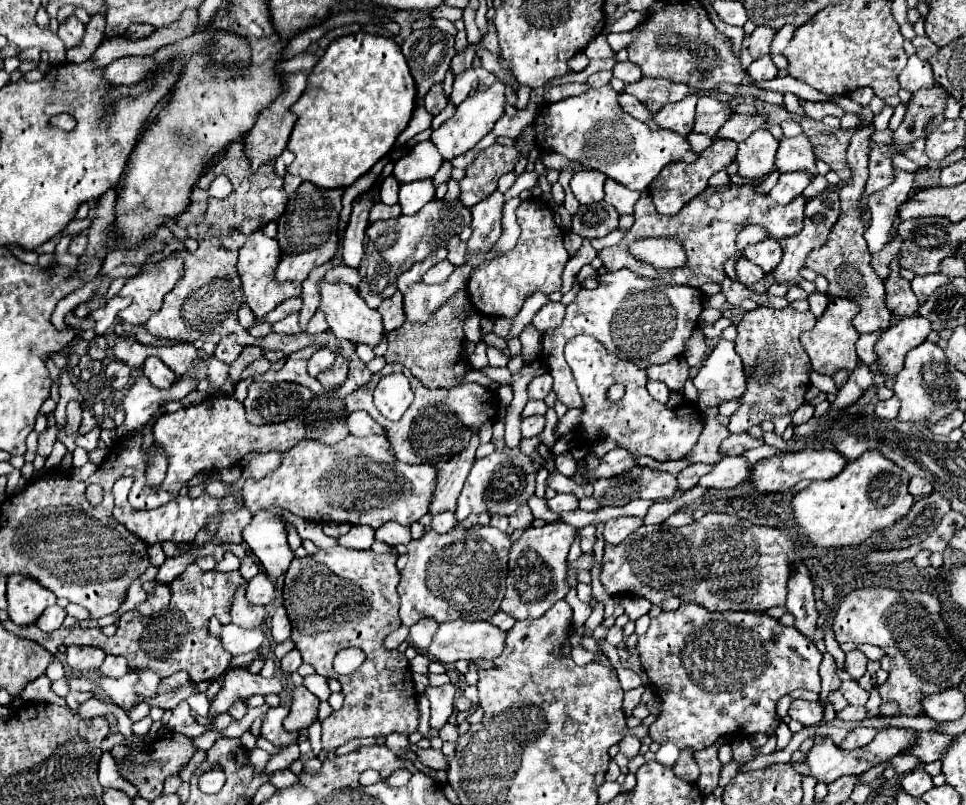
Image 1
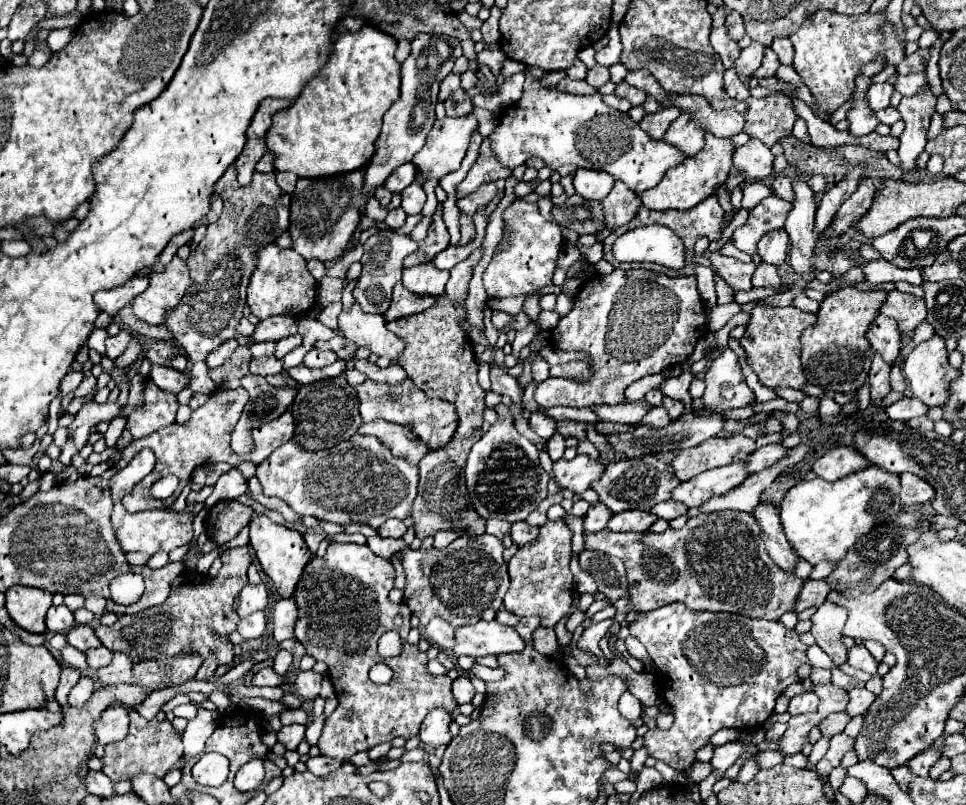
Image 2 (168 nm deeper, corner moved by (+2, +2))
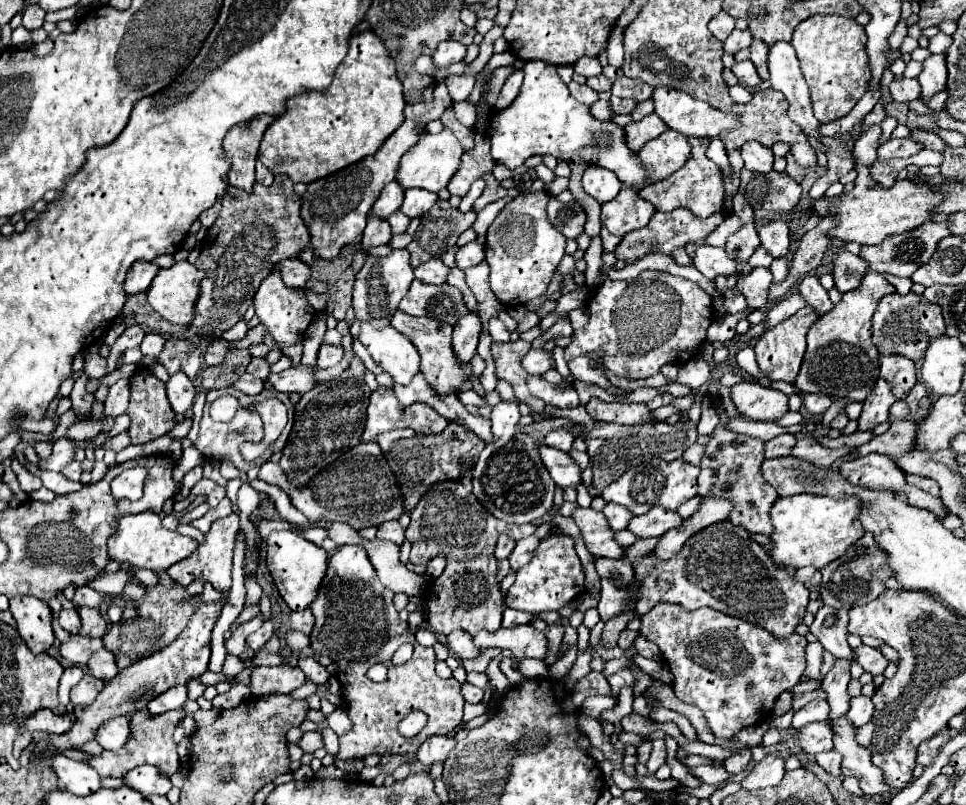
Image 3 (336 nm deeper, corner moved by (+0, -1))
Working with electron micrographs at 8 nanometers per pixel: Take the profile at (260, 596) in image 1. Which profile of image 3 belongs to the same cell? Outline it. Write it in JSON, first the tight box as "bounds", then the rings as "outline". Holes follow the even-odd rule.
{"bounds":[225,613,263,655],"outline":[[[259,613],[257,617],[253,617],[251,621],[247,621],[247,623],[241,623],[235,631],[233,631],[233,635],[225,641],[225,647],[227,647],[227,653],[231,653],[231,655],[241,655],[243,653],[243,649],[245,649],[245,637],[249,635],[249,633],[253,633],[253,631],[257,631],[261,625],[263,625],[263,613]]]}

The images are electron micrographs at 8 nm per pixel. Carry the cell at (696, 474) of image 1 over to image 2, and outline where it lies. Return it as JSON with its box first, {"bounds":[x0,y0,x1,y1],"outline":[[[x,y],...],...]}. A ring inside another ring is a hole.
{"bounds":[671,434,781,482],"outline":[[[735,434],[731,438],[711,438],[695,448],[679,452],[679,456],[673,458],[671,466],[675,468],[675,474],[681,482],[691,480],[693,476],[701,474],[711,468],[717,468],[721,464],[731,464],[737,460],[745,460],[749,452],[755,452],[757,448],[773,442],[781,442],[781,434],[769,434],[759,438],[747,438],[741,434]]]}

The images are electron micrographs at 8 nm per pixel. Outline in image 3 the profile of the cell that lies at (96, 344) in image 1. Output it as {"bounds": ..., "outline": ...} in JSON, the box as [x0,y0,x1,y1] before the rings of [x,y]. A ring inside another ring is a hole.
{"bounds":[107,327,143,371],"outline":[[[127,327],[125,331],[123,331],[123,335],[115,341],[115,345],[111,345],[111,353],[109,353],[109,357],[107,357],[107,369],[109,371],[115,371],[115,367],[117,367],[117,361],[119,361],[119,357],[129,349],[129,347],[139,347],[141,345],[141,341],[143,341],[143,329],[141,327]]]}

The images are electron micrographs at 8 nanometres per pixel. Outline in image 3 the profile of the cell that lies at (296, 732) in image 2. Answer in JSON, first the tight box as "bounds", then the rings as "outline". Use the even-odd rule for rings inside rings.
{"bounds":[297,731,323,753],"outline":[[[307,731],[303,733],[303,737],[299,739],[297,743],[305,753],[313,753],[315,749],[323,747],[323,739],[321,739],[321,733],[319,731]]]}

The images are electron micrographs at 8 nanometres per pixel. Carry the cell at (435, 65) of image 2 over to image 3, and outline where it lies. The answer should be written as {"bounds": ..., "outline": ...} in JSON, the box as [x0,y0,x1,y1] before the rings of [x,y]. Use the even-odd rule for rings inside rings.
{"bounds":[431,41,465,69],"outline":[[[443,41],[443,43],[439,43],[439,47],[431,55],[435,69],[445,69],[445,67],[461,61],[463,57],[465,57],[465,45],[457,43],[457,41]]]}

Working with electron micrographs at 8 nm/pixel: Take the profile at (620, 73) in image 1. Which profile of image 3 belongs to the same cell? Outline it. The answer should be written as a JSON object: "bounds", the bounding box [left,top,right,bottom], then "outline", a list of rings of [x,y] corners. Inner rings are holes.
{"bounds":[651,87,741,137],"outline":[[[655,87],[651,101],[655,103],[655,113],[675,131],[683,133],[685,137],[719,137],[719,133],[735,129],[741,125],[739,115],[735,113],[723,113],[723,111],[715,111],[715,107],[711,107],[705,101],[693,99],[691,95],[677,91],[677,89],[669,89],[669,87]]]}

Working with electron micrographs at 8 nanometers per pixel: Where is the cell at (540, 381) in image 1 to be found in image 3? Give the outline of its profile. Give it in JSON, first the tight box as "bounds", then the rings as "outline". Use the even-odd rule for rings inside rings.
{"bounds":[523,349,551,375],"outline":[[[531,349],[523,357],[523,369],[529,375],[543,375],[545,371],[551,369],[551,353],[547,353],[543,349]]]}

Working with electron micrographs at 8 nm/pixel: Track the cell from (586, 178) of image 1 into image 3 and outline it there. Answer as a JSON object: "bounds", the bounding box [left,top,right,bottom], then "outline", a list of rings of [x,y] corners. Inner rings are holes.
{"bounds":[581,167,623,203],"outline":[[[587,167],[581,183],[583,183],[585,193],[597,199],[599,203],[611,201],[617,195],[617,191],[623,187],[623,183],[615,177],[615,173],[603,167]]]}

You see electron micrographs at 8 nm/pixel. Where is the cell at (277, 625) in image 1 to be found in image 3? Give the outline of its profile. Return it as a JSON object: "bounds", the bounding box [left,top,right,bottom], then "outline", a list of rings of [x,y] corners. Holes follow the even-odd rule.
{"bounds":[289,609,315,635],"outline":[[[309,609],[293,611],[291,617],[289,617],[289,629],[291,629],[291,631],[301,631],[301,633],[305,633],[305,635],[311,633],[313,623],[315,623],[315,619],[313,619],[313,615],[311,615]]]}

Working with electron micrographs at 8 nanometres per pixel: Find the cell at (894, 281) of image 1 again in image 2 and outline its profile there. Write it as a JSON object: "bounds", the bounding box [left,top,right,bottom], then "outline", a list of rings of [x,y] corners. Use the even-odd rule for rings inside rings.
{"bounds":[881,290,927,336],"outline":[[[897,290],[887,294],[887,300],[881,306],[881,314],[897,320],[901,336],[911,336],[913,330],[925,322],[927,308],[923,298],[915,298],[913,294],[901,294]]]}

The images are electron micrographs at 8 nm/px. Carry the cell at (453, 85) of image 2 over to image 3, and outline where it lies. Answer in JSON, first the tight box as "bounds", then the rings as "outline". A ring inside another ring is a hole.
{"bounds":[301,81,453,259],"outline":[[[439,81],[433,91],[433,101],[415,103],[415,105],[405,107],[403,125],[381,145],[381,149],[375,155],[365,157],[359,163],[353,163],[329,177],[317,179],[307,185],[307,191],[301,195],[303,197],[301,199],[301,219],[303,219],[305,227],[309,229],[309,235],[311,235],[309,247],[313,249],[317,259],[335,259],[345,245],[361,243],[367,215],[371,213],[377,197],[381,195],[381,189],[391,179],[395,179],[399,159],[409,151],[409,147],[413,147],[419,141],[415,127],[419,127],[419,123],[427,125],[431,119],[441,119],[443,111],[451,103],[453,101],[451,101],[445,81]]]}

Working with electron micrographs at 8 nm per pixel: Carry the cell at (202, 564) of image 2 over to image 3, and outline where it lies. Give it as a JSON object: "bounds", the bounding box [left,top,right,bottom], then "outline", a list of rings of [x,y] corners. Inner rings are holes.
{"bounds":[169,513,239,591],"outline":[[[231,513],[229,517],[217,519],[213,521],[209,533],[205,535],[205,543],[199,545],[199,549],[193,553],[193,557],[187,557],[179,563],[175,563],[175,567],[169,567],[169,577],[181,585],[189,585],[193,579],[203,577],[205,581],[209,581],[217,591],[227,591],[231,587],[231,563],[233,563],[233,543],[235,543],[235,535],[239,531],[239,517],[235,513]]]}

